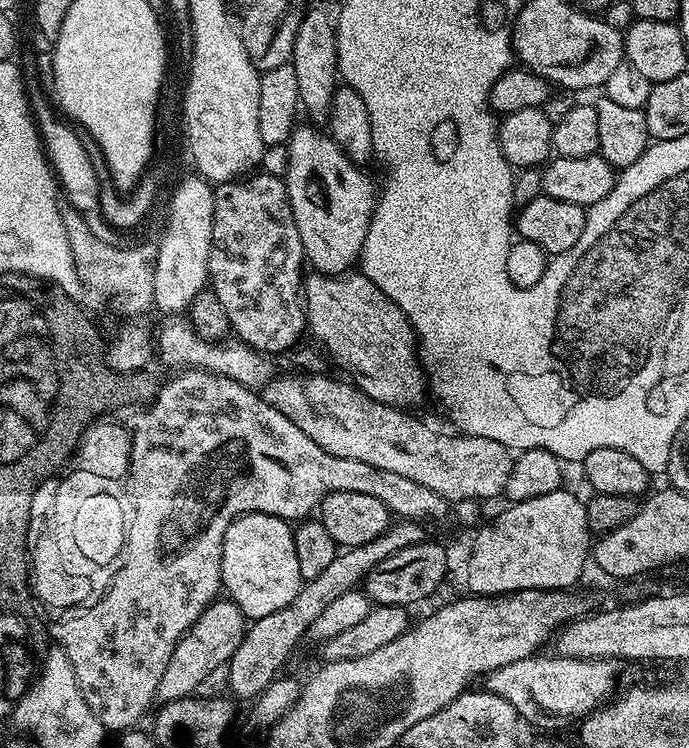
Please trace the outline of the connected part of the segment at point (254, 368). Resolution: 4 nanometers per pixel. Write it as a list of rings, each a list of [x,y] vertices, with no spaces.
[[[176,318],[159,329],[158,332],[158,356],[161,356],[172,370],[203,370],[213,372],[219,376],[229,376],[250,389],[256,390],[268,383],[273,375],[272,364],[267,355],[257,352],[248,344],[239,342],[209,342],[201,339],[190,323]]]

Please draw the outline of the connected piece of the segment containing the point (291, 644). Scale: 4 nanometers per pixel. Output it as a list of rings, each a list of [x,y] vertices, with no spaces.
[[[403,518],[389,523],[388,529],[374,538],[374,542],[341,551],[334,562],[330,562],[330,566],[326,566],[326,570],[318,574],[318,578],[303,581],[300,593],[296,595],[294,602],[290,602],[290,606],[282,606],[282,610],[274,610],[274,614],[266,614],[266,618],[251,621],[238,650],[234,650],[226,665],[228,688],[233,692],[231,695],[237,701],[248,700],[247,702],[255,701],[257,696],[262,695],[283,673],[280,671],[283,670],[284,663],[291,658],[300,639],[311,633],[322,610],[326,610],[326,606],[330,606],[330,602],[336,601],[340,595],[353,591],[374,570],[374,566],[378,566],[378,562],[406,550],[411,544],[425,543],[424,528],[423,523]]]

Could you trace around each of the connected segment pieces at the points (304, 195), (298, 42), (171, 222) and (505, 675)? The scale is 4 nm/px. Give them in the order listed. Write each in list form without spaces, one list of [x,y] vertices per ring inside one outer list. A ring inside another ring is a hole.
[[[316,126],[307,127],[296,127],[286,145],[290,209],[298,226],[305,261],[309,265],[312,263],[315,271],[339,276],[357,263],[364,250],[372,214],[376,211],[378,184],[364,173],[361,165],[346,158],[327,131]]]
[[[309,7],[305,11],[298,34],[294,38],[294,50],[290,63],[294,66],[294,74],[298,77],[298,94],[300,107],[313,125],[320,126],[328,119],[332,109],[332,94],[338,87],[338,42],[333,17],[328,17],[324,8]]]
[[[203,178],[195,179],[184,180],[180,185],[175,185],[166,211],[168,221],[165,222],[164,233],[156,244],[152,299],[163,315],[178,316],[185,313],[196,295],[209,283],[208,263],[211,234],[214,230],[215,194],[211,183]]]
[[[559,654],[544,655],[522,658],[522,662],[510,662],[510,666],[502,666],[486,678],[487,691],[510,702],[525,725],[556,728],[567,720],[579,722],[613,699],[617,691],[617,661],[569,660],[567,656]]]

